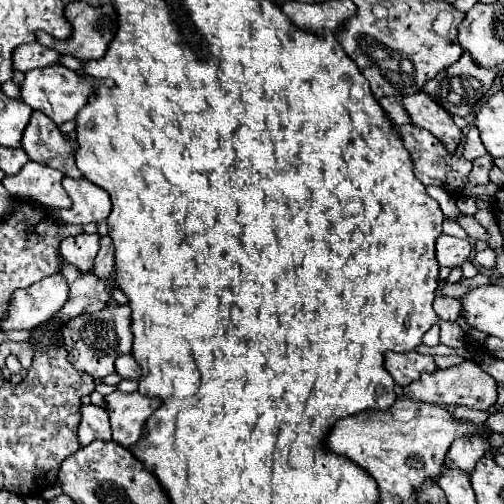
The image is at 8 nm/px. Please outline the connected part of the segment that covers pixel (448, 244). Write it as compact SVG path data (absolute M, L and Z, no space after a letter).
M440 235L440 239L436 241L436 259L440 267L448 269L460 267L466 259L470 259L470 255L472 255L472 243L466 239Z

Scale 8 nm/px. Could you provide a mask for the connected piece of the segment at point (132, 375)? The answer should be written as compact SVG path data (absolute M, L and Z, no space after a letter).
M122 355L116 359L116 373L120 375L120 379L136 381L140 377L140 367L132 355Z

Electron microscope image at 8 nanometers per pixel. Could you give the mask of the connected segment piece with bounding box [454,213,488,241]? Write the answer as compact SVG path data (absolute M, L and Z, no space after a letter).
M460 213L458 217L454 217L456 223L460 223L460 227L466 229L466 233L472 237L472 239L482 239L482 241L488 241L488 235L486 235L486 229L470 215L464 215Z

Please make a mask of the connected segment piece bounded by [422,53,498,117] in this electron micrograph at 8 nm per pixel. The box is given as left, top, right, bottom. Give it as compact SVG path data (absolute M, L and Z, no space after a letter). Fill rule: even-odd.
M462 55L454 65L446 67L442 73L438 73L434 79L430 79L426 85L424 85L424 93L428 93L438 105L442 105L450 115L460 115L460 117L468 117L474 107L478 105L478 101L484 99L486 91L492 87L494 83L494 77L496 77L498 69L482 69L478 67L470 55Z

